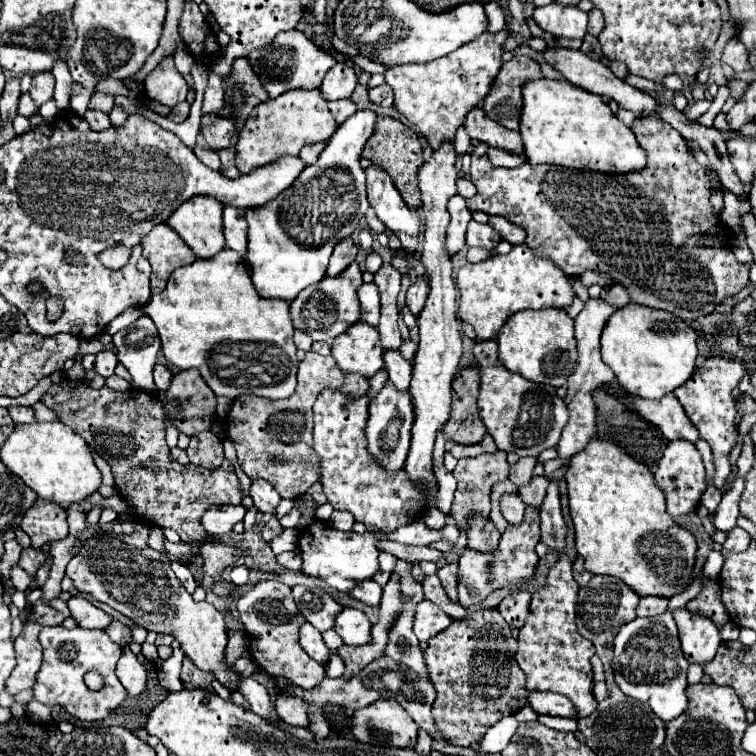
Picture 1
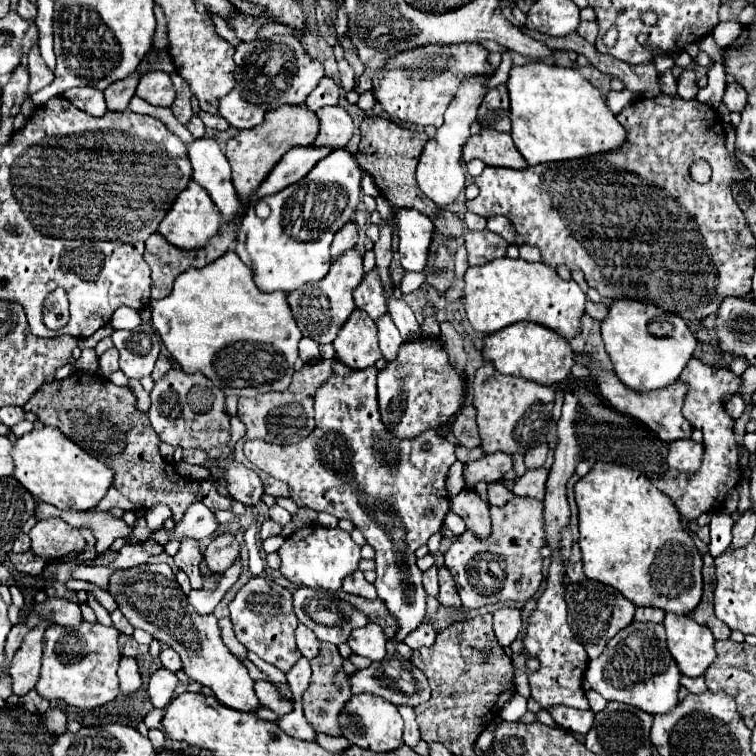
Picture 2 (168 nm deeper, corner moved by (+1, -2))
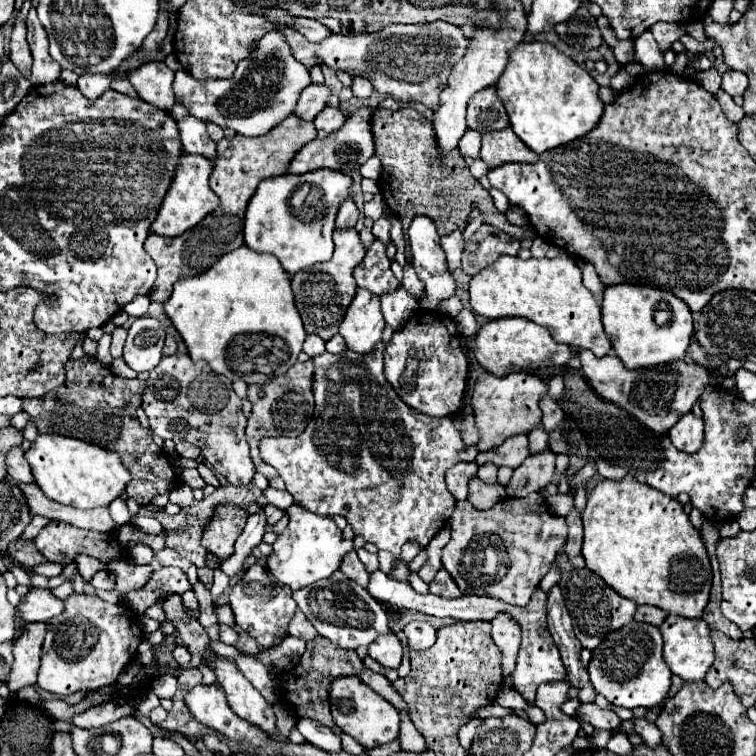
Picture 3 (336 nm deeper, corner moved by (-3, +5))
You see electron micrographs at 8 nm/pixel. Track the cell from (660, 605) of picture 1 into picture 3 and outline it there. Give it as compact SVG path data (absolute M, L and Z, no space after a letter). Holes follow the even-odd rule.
M637 606L637 612L635 612L635 620L649 622L655 626L659 626L665 618L667 618L667 614L661 612L661 608L653 608L653 606Z

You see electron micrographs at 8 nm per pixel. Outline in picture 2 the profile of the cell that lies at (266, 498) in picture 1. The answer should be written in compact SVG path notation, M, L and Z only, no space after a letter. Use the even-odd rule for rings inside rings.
M169 369L163 379L155 381L151 391L151 407L147 411L153 431L163 443L183 449L203 449L207 457L223 471L227 491L243 505L257 505L263 495L257 473L231 457L231 423L225 409L225 395L203 373L185 373L183 369Z

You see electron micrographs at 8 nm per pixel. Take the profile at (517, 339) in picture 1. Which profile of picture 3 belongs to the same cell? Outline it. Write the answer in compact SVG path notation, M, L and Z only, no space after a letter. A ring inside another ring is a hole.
M507 317L489 320L481 326L475 338L477 362L495 376L511 372L531 372L545 366L565 366L571 360L571 346L555 342L545 327L533 324L523 317Z

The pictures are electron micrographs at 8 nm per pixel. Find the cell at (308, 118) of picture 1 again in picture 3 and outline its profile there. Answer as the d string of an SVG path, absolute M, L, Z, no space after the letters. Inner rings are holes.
M295 114L287 116L277 128L273 128L269 134L259 138L245 138L245 136L233 136L223 138L217 144L217 162L211 174L211 190L219 196L221 204L215 212L211 212L205 220L201 220L195 228L187 230L181 236L165 238L159 234L149 234L145 240L145 252L153 258L157 266L157 280L153 284L153 290L149 298L153 302L165 302L171 296L173 284L181 276L195 276L211 268L223 254L243 246L243 216L247 202L251 200L251 194L257 190L259 182L265 178L275 178L279 174L285 174L289 168L289 162L297 154L297 150L311 142L317 136L313 122L303 122Z

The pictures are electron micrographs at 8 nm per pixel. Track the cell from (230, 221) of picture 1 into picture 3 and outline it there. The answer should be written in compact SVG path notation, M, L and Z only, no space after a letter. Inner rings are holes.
M187 116L185 120L179 120L177 126L179 126L183 150L187 154L199 154L205 156L207 160L217 158L217 144L209 138L203 120L197 120L195 116Z

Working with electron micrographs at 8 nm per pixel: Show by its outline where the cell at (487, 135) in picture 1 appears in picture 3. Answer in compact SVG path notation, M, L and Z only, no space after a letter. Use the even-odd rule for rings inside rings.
M503 128L497 132L483 134L481 160L489 168L493 168L505 162L537 162L539 154L533 154L529 148L525 148L525 144L517 140L513 128Z

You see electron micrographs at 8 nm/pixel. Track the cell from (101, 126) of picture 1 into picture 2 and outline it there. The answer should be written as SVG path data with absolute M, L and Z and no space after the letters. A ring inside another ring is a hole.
M77 87L77 89L69 89L65 93L65 97L75 105L79 107L81 111L93 115L93 117L99 117L99 115L105 115L107 111L107 105L105 105L105 99L103 99L103 91L95 89L95 87Z

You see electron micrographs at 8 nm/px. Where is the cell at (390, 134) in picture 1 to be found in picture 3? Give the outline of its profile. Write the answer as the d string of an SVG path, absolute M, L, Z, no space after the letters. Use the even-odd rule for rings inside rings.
M407 106L405 110L401 108L401 110L395 110L395 112L377 108L373 112L373 118L371 118L371 132L373 132L373 142L375 142L375 156L381 160L381 166L383 166L383 172L379 176L379 188L381 188L383 200L395 212L395 216L401 220L401 224L405 228L411 224L413 216L425 214L431 220L435 220L437 230L439 230L439 236L447 236L453 230L465 226L465 220L469 216L467 206L471 210L471 206L475 202L481 204L481 200L489 200L491 198L489 192L485 192L483 186L471 176L471 172L469 172L463 156L459 154L459 150L453 150L451 152L451 164L449 166L447 164L441 164L437 160L437 146L435 146L433 126L415 108Z

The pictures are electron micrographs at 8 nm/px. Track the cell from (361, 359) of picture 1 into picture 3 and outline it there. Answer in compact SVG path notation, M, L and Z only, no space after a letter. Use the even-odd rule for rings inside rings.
M359 288L339 326L339 334L345 338L347 348L359 354L373 352L375 344L381 342L383 328L385 320L381 316L379 298Z

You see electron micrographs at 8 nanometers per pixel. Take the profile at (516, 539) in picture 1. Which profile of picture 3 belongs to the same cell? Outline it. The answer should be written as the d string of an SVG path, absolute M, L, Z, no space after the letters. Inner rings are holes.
M529 494L525 498L505 498L489 510L477 510L467 500L457 502L453 516L449 518L451 540L443 548L443 568L453 576L463 594L493 596L513 606L525 606L531 594L539 586L539 580L551 570L555 554L567 542L567 520L553 514L541 494Z

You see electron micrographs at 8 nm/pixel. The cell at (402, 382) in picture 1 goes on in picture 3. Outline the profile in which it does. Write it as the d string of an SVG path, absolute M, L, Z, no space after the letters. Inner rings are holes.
M403 288L381 296L381 312L387 326L391 326L393 332L397 332L397 328L403 328L407 318L413 316L413 312L417 310L419 310L417 300L411 294L407 294Z

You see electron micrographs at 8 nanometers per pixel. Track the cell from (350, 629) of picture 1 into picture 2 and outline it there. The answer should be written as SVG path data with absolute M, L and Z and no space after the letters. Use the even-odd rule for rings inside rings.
M369 623L367 627L355 629L349 637L349 647L353 649L353 653L363 655L371 661L381 661L387 657L387 639L383 635L383 629L377 623Z

